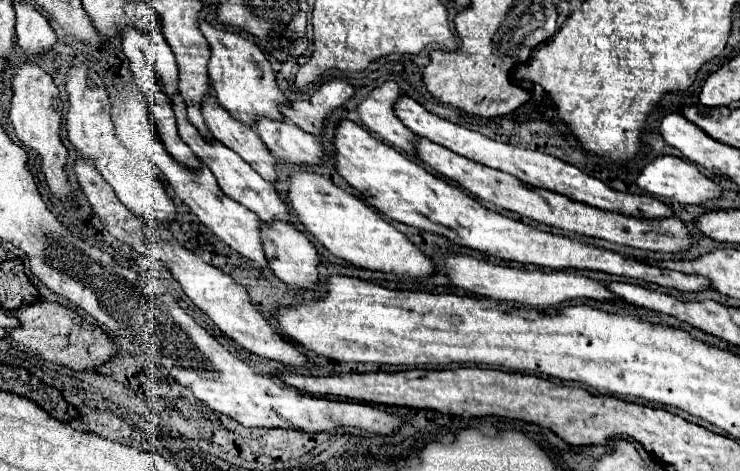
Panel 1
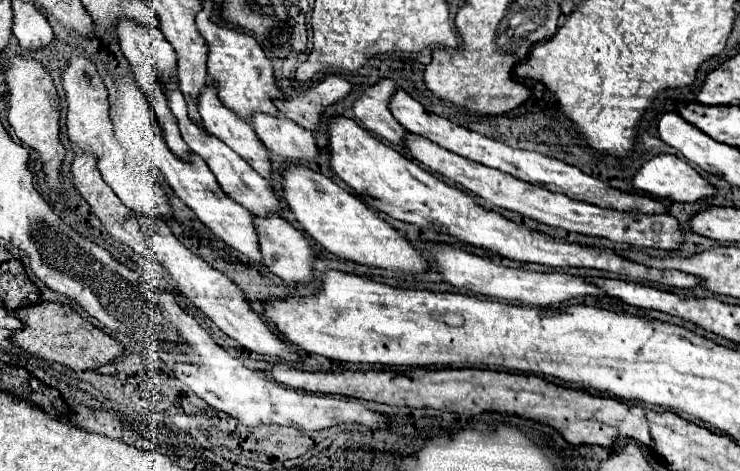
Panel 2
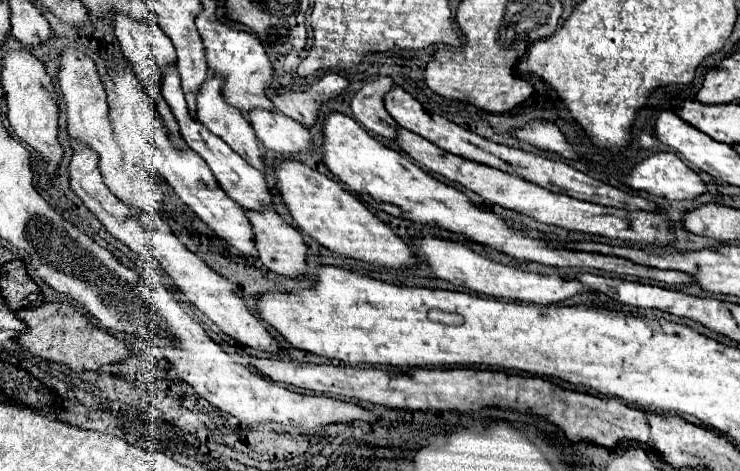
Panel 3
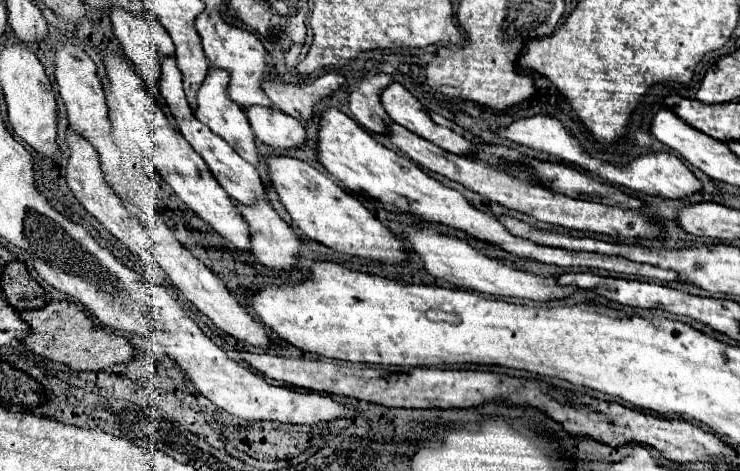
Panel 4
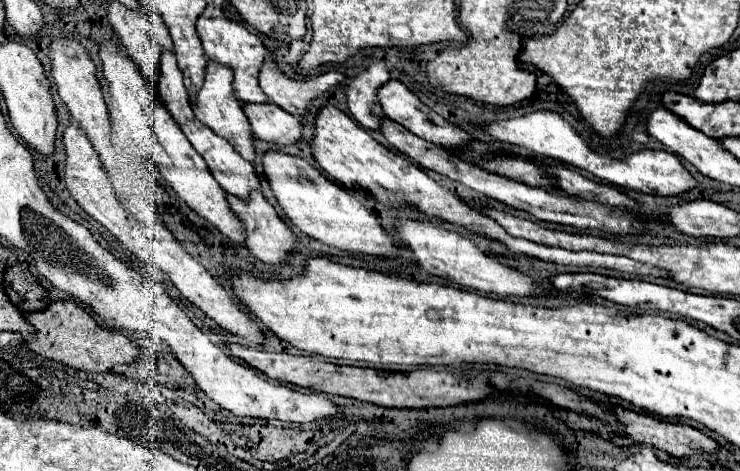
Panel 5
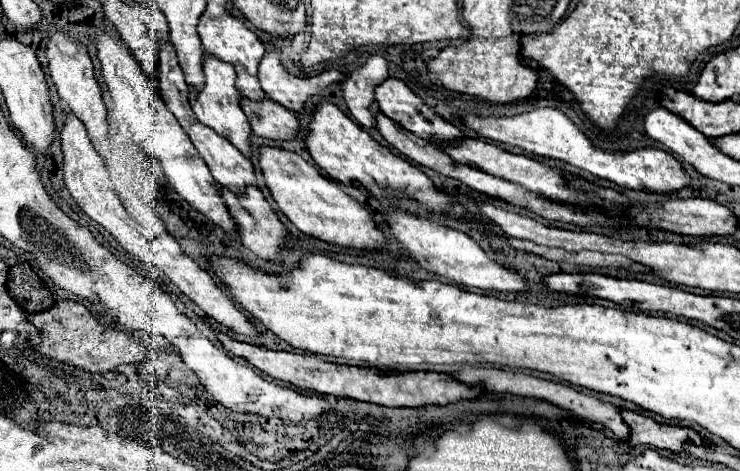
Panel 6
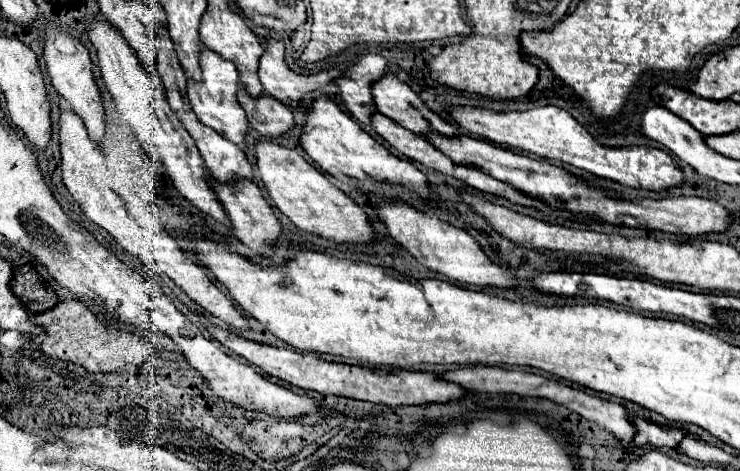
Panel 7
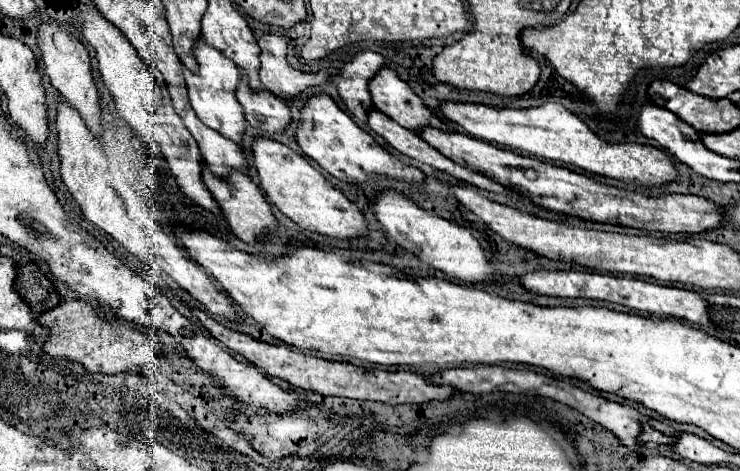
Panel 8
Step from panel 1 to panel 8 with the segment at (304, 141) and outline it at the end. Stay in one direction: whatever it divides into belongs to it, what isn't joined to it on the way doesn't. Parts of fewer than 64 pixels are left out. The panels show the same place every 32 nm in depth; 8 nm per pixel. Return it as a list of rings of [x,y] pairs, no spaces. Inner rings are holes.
[[[246,78],[240,80],[236,96],[246,112],[248,124],[254,126],[256,130],[260,130],[262,134],[280,132],[292,120],[292,114],[290,114],[288,106],[284,104],[284,100],[280,100],[268,92],[250,92]]]

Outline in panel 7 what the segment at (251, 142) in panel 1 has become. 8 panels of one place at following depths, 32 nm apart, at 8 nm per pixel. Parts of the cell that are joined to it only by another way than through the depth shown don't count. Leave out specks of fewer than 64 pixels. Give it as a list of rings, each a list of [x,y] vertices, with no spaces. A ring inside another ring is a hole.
[[[202,48],[200,52],[200,68],[202,68],[202,82],[188,80],[188,98],[192,104],[194,114],[198,120],[210,128],[214,128],[220,136],[232,140],[238,148],[246,150],[246,132],[248,132],[248,120],[238,104],[236,92],[238,92],[238,70],[228,60],[220,58],[216,52],[210,52],[208,48]]]

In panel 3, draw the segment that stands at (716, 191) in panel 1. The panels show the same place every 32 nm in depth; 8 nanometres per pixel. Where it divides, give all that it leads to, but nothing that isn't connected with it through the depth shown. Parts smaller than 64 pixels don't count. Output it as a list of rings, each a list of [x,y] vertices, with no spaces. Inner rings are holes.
[[[660,152],[660,154],[646,158],[628,176],[620,176],[620,180],[634,190],[642,190],[652,196],[660,196],[660,198],[668,198],[668,200],[694,200],[700,194],[708,192],[702,178],[690,166],[686,166],[676,154],[670,154],[670,152]]]

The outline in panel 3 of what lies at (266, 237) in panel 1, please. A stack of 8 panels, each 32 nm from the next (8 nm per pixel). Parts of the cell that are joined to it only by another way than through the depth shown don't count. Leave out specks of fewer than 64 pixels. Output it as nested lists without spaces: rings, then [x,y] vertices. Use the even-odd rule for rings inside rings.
[[[264,208],[264,212],[248,210],[248,218],[252,222],[260,262],[268,270],[272,270],[284,278],[302,278],[308,274],[308,244],[304,242],[302,234],[296,228],[292,228],[288,222],[284,222],[278,216],[278,212],[274,212],[272,208]]]

